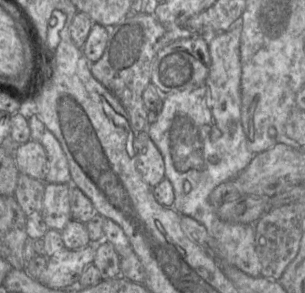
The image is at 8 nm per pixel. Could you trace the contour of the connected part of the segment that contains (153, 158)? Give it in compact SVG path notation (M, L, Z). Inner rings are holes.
M146 131L135 136L136 166L142 179L151 187L165 178L165 164L157 146Z

